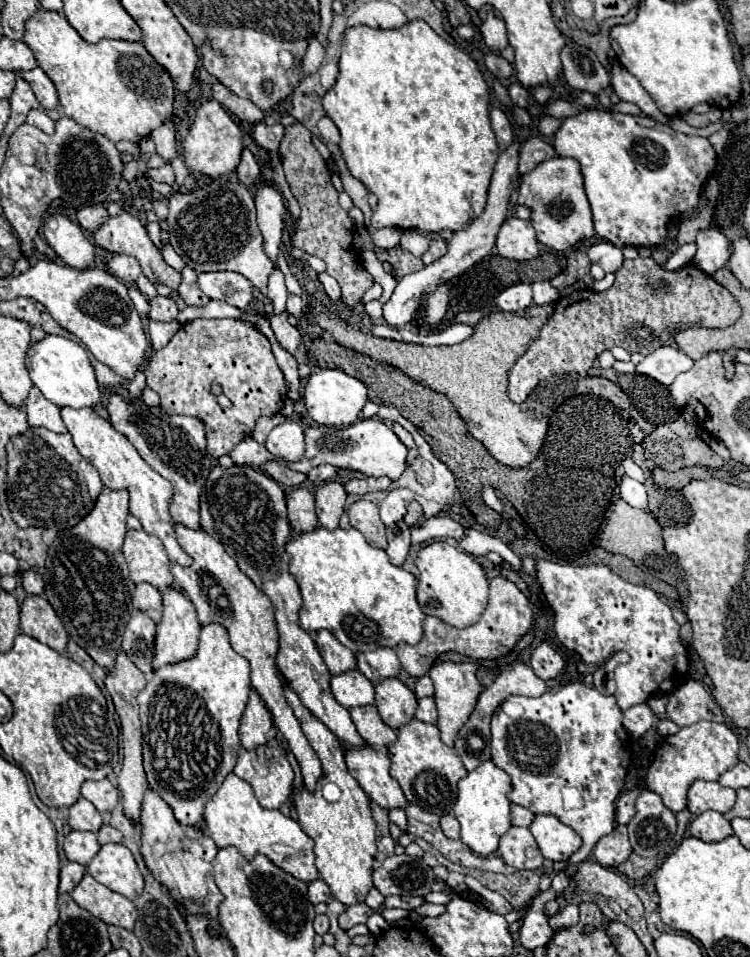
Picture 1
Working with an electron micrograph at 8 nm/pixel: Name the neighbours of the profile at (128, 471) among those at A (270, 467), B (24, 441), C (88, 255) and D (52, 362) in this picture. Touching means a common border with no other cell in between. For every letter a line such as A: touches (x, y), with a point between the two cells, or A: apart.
A: apart
B: touches (85, 458)
C: apart
D: touches (78, 408)

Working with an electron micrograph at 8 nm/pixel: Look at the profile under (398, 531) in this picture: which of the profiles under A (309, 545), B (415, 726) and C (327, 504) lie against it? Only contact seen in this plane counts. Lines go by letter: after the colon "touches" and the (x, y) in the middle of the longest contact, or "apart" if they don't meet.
A: touches (390, 559)
B: apart
C: apart

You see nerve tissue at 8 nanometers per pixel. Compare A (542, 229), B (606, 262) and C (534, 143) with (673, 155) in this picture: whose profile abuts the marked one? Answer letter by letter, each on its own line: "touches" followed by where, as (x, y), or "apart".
A: touches (583, 187)
B: touches (612, 243)
C: touches (553, 147)

